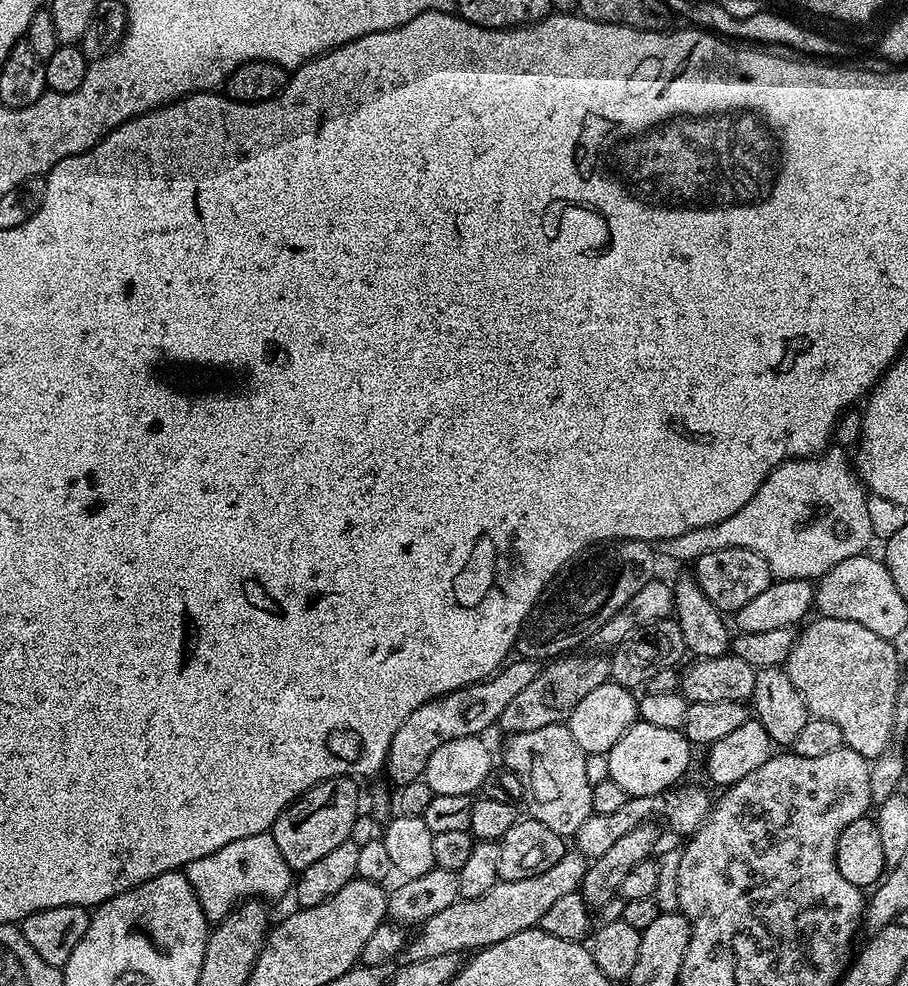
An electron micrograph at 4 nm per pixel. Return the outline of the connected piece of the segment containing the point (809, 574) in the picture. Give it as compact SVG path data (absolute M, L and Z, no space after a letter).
M829 447L819 456L801 456L798 460L787 460L768 475L758 486L758 494L738 510L738 514L730 514L722 522L714 526L702 526L698 530L690 530L678 538L657 540L654 547L657 553L673 556L676 560L695 562L702 554L710 554L714 550L741 548L754 550L762 558L766 558L766 566L770 566L776 580L810 580L819 581L838 562L846 562L846 558L867 553L868 543L872 540L872 512L868 509L869 497L854 467L853 461L840 448Z

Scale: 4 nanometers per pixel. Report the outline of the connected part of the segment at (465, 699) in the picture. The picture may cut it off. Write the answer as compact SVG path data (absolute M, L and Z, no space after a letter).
M516 658L505 663L499 672L486 680L480 680L477 684L471 684L453 692L447 692L437 700L431 700L418 706L418 710L410 713L406 722L402 722L402 726L398 726L398 730L390 742L390 750L387 760L384 762L383 771L388 772L389 778L394 782L393 785L409 784L421 779L430 754L434 754L434 750L438 750L438 746L446 746L446 742L454 742L454 738L480 736L491 724L493 727L499 721L502 710L506 710L506 706L510 706L510 701L525 686L530 686L530 682L534 682L534 678L538 678L541 667L542 664L539 660Z

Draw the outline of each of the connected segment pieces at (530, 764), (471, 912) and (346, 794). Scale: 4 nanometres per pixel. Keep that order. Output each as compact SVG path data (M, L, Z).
M567 723L542 726L538 730L513 732L504 744L503 767L518 774L524 787L523 803L528 804L527 815L550 826L554 834L575 837L578 826L593 814L590 794L592 783L586 778L586 754L574 742Z
M568 850L562 858L558 858L558 862L554 862L554 866L550 866L550 870L542 870L542 874L534 874L534 878L499 879L494 886L490 886L490 890L486 890L486 894L478 894L478 898L454 901L446 906L446 910L438 910L434 918L419 925L417 932L420 933L404 945L403 963L421 962L441 954L464 954L470 948L479 950L510 938L510 934L537 927L542 914L546 914L554 901L579 889L588 866L589 861L579 852Z
M333 775L328 780L318 780L313 788L306 790L286 810L282 810L282 814L278 814L270 831L293 873L298 874L348 840L356 817L362 812L360 788L356 784L359 783L351 776Z

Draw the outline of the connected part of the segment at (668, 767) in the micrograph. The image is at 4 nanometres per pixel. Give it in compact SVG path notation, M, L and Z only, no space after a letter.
M637 719L636 723L614 742L606 754L608 758L608 779L618 782L630 796L653 796L669 791L681 783L692 764L693 745L688 743L679 728L665 730L662 726L650 726L650 722Z

